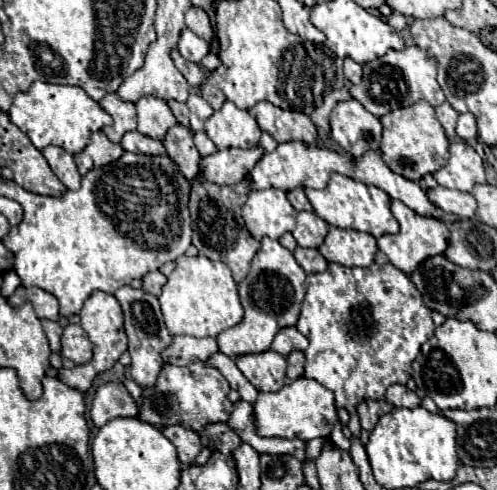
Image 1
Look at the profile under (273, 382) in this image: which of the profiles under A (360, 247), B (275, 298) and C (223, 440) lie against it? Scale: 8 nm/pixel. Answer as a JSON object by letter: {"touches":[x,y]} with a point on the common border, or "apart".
{"A":"apart","B":{"touches":[252,353]},"C":"apart"}

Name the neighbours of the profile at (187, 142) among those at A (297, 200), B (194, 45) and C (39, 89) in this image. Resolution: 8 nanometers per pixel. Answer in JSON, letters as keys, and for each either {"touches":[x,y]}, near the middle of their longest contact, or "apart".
{"A":"apart","B":"apart","C":"apart"}

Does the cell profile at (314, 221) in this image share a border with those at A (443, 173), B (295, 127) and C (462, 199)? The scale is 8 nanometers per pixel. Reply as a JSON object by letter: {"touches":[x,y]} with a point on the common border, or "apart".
{"A":"apart","B":"apart","C":"apart"}

